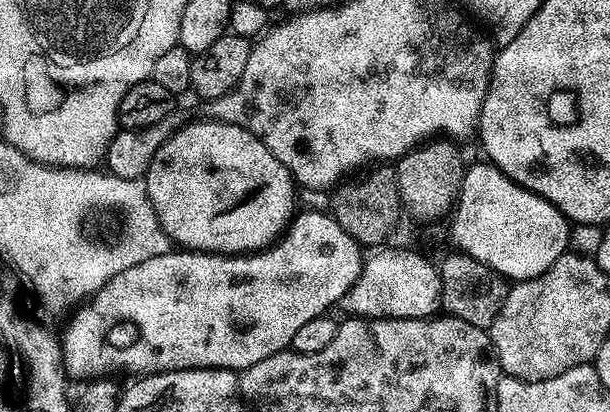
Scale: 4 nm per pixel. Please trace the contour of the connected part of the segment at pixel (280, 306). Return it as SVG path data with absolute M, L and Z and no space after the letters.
M303 212L292 219L289 227L274 244L258 251L246 254L220 254L217 252L192 252L190 250L172 250L164 256L151 258L129 270L114 276L101 290L90 297L82 306L74 309L75 317L71 320L69 332L62 335L63 366L68 377L80 376L83 382L106 377L108 374L119 374L122 368L139 372L135 374L154 374L157 372L180 372L190 368L229 368L242 370L253 366L253 362L261 362L261 358L269 358L273 354L290 349L293 334L318 316L326 316L331 307L338 305L347 292L357 282L361 267L361 246L345 232L336 222L335 217L323 212Z

